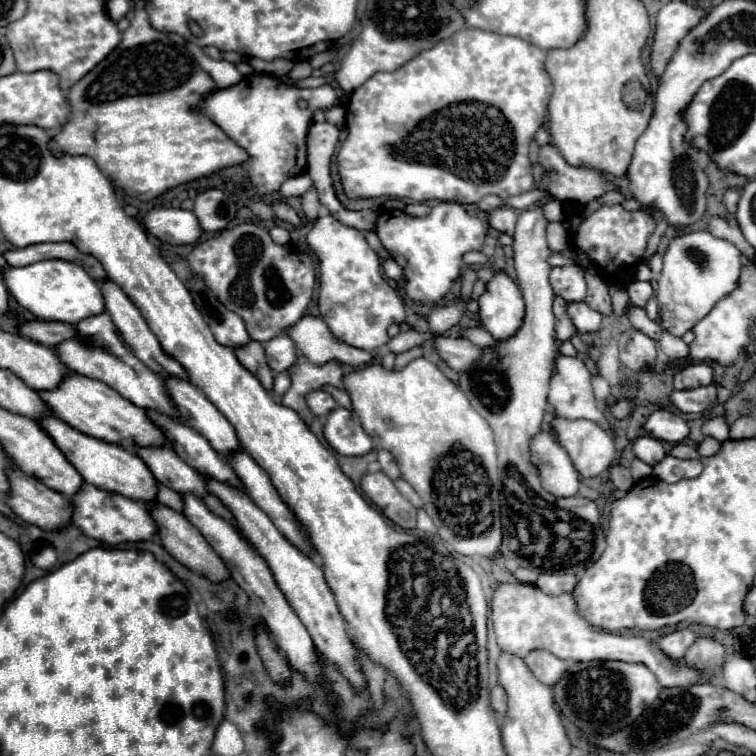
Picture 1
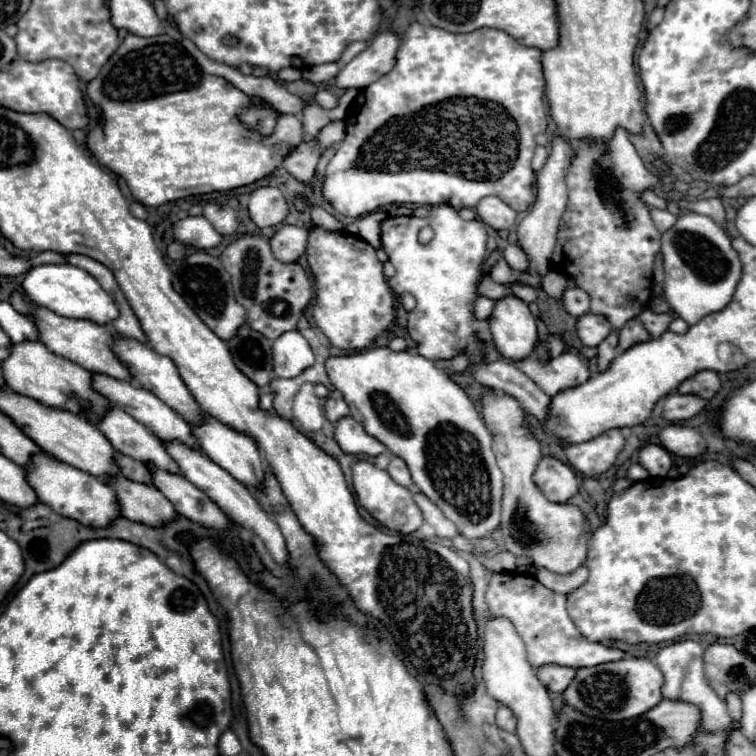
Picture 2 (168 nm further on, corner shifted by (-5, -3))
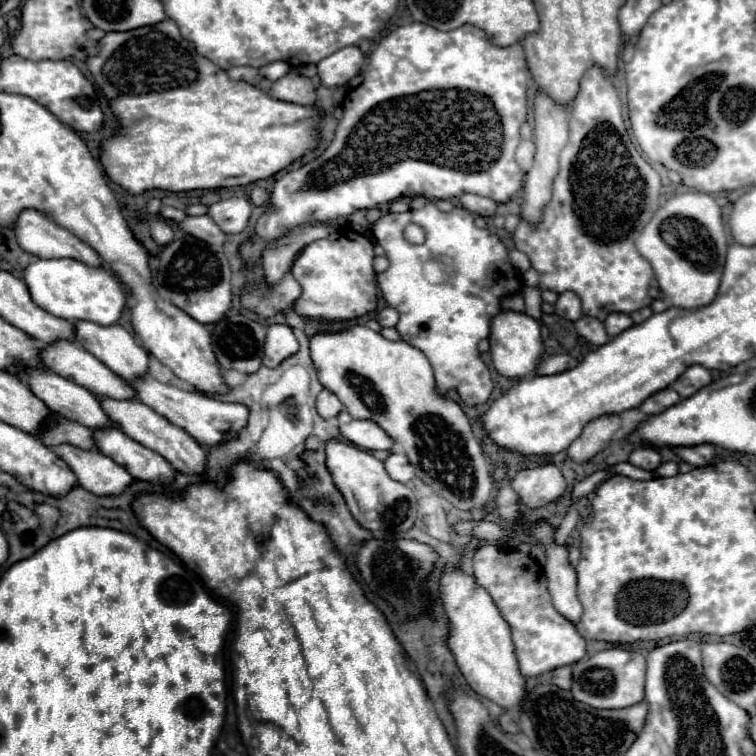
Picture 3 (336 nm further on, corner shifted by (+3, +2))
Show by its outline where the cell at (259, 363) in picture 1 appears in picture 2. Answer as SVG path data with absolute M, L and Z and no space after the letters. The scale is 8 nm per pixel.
M244 324L234 340L228 340L234 364L246 374L256 386L266 386L272 374L272 342L260 332L254 332Z

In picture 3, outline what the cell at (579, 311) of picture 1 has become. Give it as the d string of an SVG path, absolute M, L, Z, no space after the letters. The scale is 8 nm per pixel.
M580 317L574 325L576 325L578 335L584 337L588 343L604 345L604 343L608 341L608 333L606 333L604 323L600 323L600 321L594 319L594 317Z

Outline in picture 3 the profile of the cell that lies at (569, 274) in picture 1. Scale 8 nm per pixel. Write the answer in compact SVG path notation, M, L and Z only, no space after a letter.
M564 291L558 295L558 301L554 305L554 311L568 319L568 321L576 321L582 317L582 307L580 307L580 299L574 291Z

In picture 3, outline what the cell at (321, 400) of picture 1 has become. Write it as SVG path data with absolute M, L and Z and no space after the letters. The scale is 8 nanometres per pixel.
M322 389L322 393L316 399L316 409L324 419L334 419L342 411L342 403L334 393Z

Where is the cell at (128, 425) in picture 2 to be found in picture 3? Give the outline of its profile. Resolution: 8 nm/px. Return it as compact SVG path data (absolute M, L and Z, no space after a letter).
M34 369L34 375L26 375L24 381L30 385L32 393L34 393L38 399L42 399L54 413L58 413L58 415L62 415L62 417L66 417L66 419L70 419L70 421L82 423L82 425L86 425L86 427L92 429L92 431L118 427L118 425L108 417L108 413L102 409L100 399L98 399L94 393L90 393L86 387L78 387L76 383L70 383L68 379L62 379L60 375L54 375L52 371L38 371L38 369Z

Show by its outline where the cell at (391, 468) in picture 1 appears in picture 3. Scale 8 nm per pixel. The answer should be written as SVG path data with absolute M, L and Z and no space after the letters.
M392 453L386 461L384 467L392 479L398 479L400 483L408 483L414 479L414 467L410 467L410 461L402 453Z

